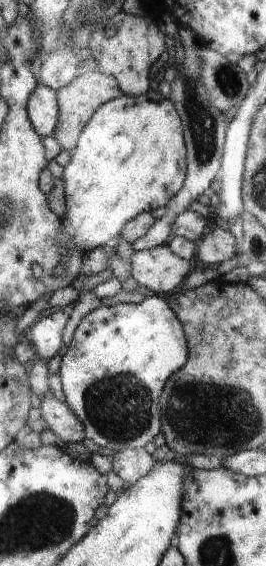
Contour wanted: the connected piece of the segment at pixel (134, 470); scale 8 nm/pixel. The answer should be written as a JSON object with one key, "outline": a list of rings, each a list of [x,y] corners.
{"outline":[[[144,448],[117,452],[114,456],[114,471],[127,483],[127,486],[138,483],[146,477],[155,465],[152,453]]]}

